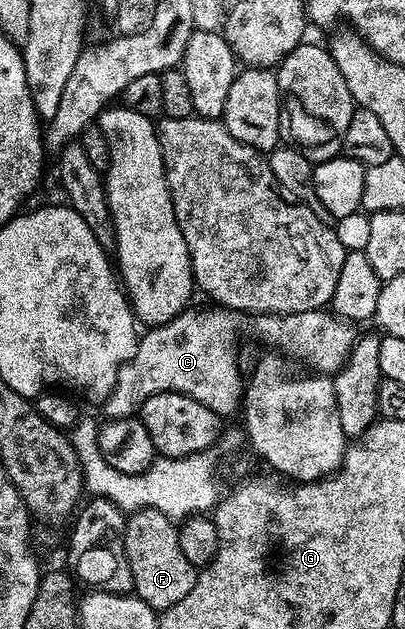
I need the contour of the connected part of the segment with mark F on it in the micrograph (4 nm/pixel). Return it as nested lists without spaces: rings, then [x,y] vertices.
[[[148,507],[130,512],[125,522],[125,554],[131,567],[133,593],[158,611],[183,599],[197,582],[198,570],[183,555],[177,532],[178,526],[170,517]]]

